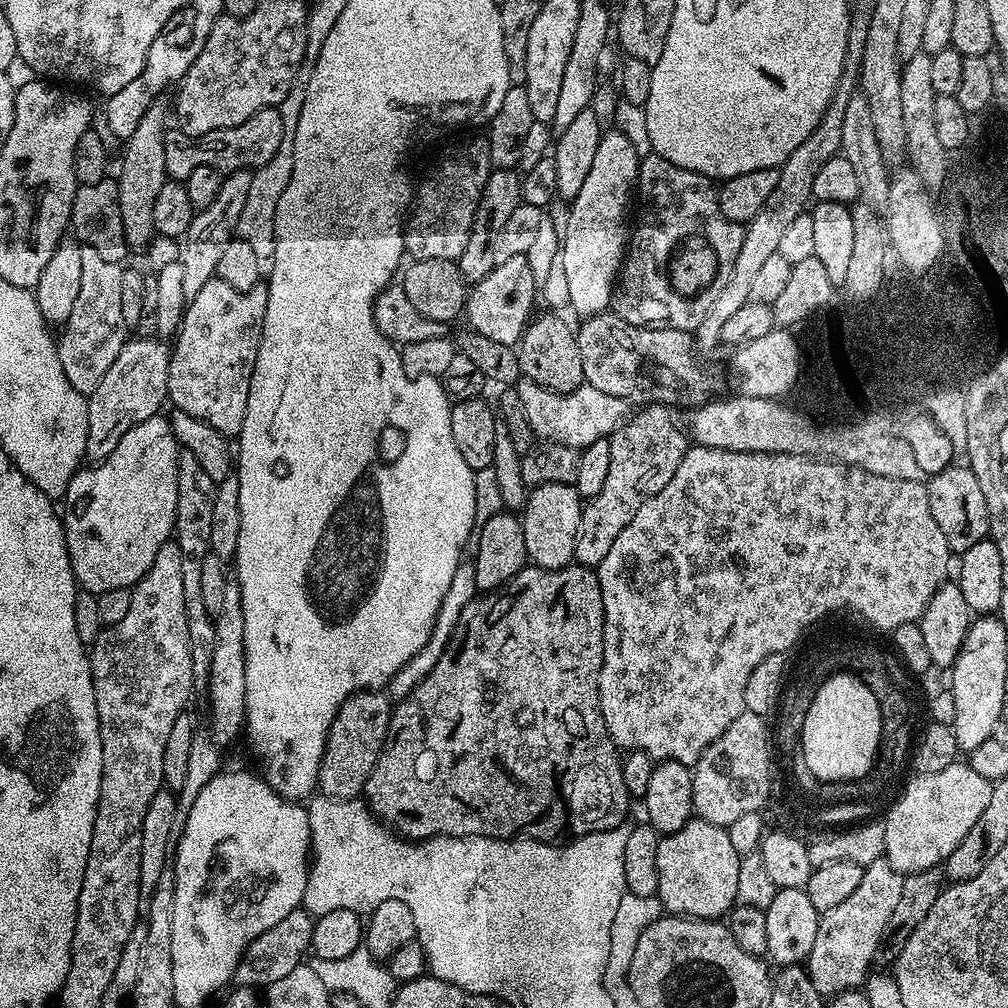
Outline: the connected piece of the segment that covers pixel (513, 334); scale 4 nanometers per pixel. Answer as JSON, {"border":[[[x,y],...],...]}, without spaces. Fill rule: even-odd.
{"border":[[[527,256],[506,258],[506,262],[496,264],[486,278],[471,285],[466,301],[467,327],[478,334],[486,335],[493,342],[515,346],[520,343],[520,336],[528,321],[533,319],[532,307],[536,304],[538,286],[534,274],[530,271]]]}

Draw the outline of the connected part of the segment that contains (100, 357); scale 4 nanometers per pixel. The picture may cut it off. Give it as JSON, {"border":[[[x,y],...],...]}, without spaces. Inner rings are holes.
{"border":[[[81,244],[82,279],[78,289],[78,299],[70,309],[70,318],[59,329],[56,349],[58,362],[74,386],[74,390],[89,394],[94,391],[110,369],[118,352],[126,341],[126,329],[122,318],[122,274],[124,268],[114,262],[105,262],[90,246]]]}

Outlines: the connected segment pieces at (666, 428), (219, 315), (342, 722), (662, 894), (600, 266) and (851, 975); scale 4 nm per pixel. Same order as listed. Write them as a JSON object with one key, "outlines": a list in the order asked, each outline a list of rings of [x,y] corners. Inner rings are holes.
{"outlines":[[[[649,404],[627,417],[624,423],[612,433],[608,440],[610,446],[610,470],[606,473],[606,483],[602,485],[602,490],[594,494],[581,507],[580,521],[578,522],[578,538],[576,539],[575,563],[584,565],[585,568],[595,569],[606,558],[606,553],[610,546],[614,546],[614,538],[626,530],[630,518],[638,514],[644,500],[654,498],[670,478],[674,478],[674,470],[678,470],[678,465],[682,463],[682,458],[689,450],[690,436],[687,431],[676,421],[676,416],[671,407],[666,404]]],[[[210,279],[202,286],[193,300],[187,301],[180,327],[176,329],[169,358],[169,382],[167,399],[173,409],[194,414],[202,422],[214,426],[223,436],[239,437],[242,422],[246,418],[246,402],[250,394],[250,378],[254,374],[254,362],[258,358],[258,346],[262,338],[262,326],[268,301],[268,285],[255,284],[248,292],[239,292],[230,282]]],[[[361,690],[349,696],[346,702],[342,702],[328,731],[316,779],[323,795],[333,796],[336,800],[350,800],[363,793],[364,784],[370,778],[380,757],[380,751],[384,748],[392,710],[393,705],[389,697],[380,690]]],[[[693,818],[682,830],[661,835],[658,842],[658,890],[656,895],[665,913],[691,916],[694,920],[727,917],[737,903],[738,850],[730,842],[728,829]]],[[[615,130],[605,131],[600,137],[598,154],[594,154],[594,163],[590,165],[590,174],[582,182],[582,190],[570,202],[568,221],[562,224],[562,247],[558,257],[559,271],[564,271],[564,288],[568,291],[568,300],[580,318],[596,316],[599,312],[609,311],[612,303],[612,289],[616,287],[620,265],[624,262],[626,237],[629,225],[624,225],[628,216],[628,195],[633,195],[638,171],[638,157],[630,138]]],[[[887,859],[875,860],[865,867],[862,881],[850,897],[843,899],[838,906],[821,915],[814,944],[806,961],[808,976],[820,996],[831,998],[847,988],[860,988],[865,983],[872,968],[870,964],[887,935],[889,920],[894,914],[895,905],[899,903],[903,885],[904,876],[895,871]]]]}

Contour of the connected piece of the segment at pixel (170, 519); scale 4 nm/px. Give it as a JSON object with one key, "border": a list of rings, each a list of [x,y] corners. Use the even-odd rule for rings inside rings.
{"border":[[[160,414],[154,415],[146,418],[140,425],[134,425],[128,429],[108,457],[101,460],[100,463],[93,463],[91,466],[81,467],[72,475],[70,486],[66,490],[64,497],[62,497],[62,508],[63,504],[65,508],[63,508],[62,519],[64,521],[64,537],[66,538],[66,546],[68,547],[68,557],[72,563],[72,573],[76,575],[77,585],[85,592],[99,594],[106,590],[132,588],[148,573],[150,566],[154,562],[154,558],[158,554],[158,550],[162,550],[162,546],[173,535],[176,527],[176,503],[178,502],[178,466],[176,465],[178,445],[176,435],[172,433],[171,423],[165,417],[163,420],[162,417],[163,415]]]}

